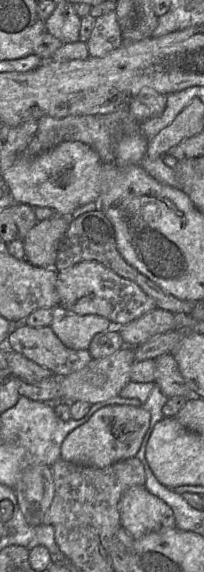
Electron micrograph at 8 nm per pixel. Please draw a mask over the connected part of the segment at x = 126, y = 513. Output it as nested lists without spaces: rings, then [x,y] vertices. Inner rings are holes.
[[[144,485],[129,488],[119,503],[121,525],[134,538],[147,533],[172,530],[176,528],[176,519],[172,508],[162,499],[150,493]]]

